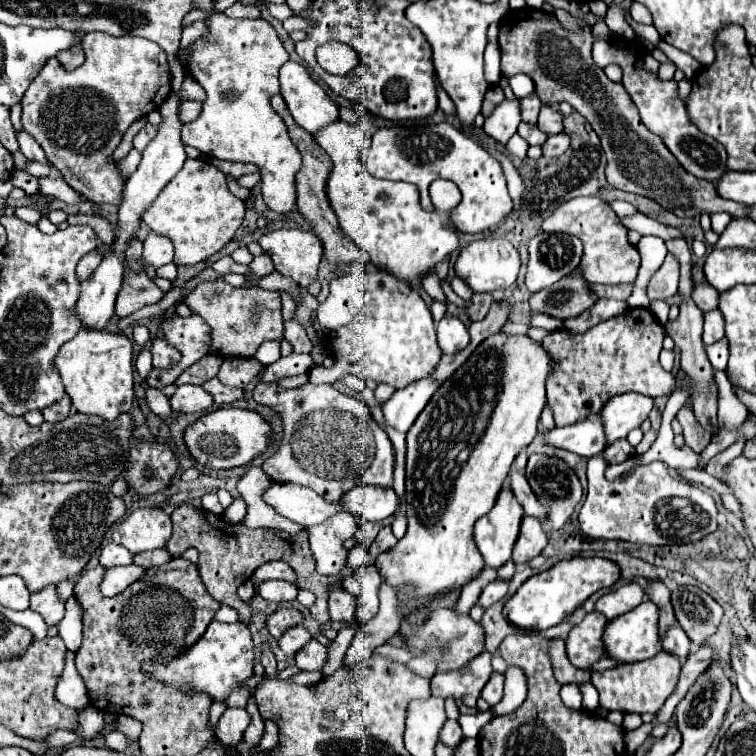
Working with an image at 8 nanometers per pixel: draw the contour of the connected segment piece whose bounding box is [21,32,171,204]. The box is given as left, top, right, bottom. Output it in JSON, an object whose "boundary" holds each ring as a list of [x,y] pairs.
{"boundary":[[[105,32],[87,33],[82,38],[85,50],[85,62],[67,72],[57,58],[51,58],[35,82],[27,88],[21,106],[23,106],[23,128],[41,144],[49,162],[63,174],[65,182],[77,190],[83,198],[101,204],[119,204],[119,194],[123,192],[123,178],[117,172],[115,164],[107,164],[107,156],[113,154],[117,144],[121,142],[125,130],[137,120],[153,112],[159,102],[167,100],[171,94],[171,76],[169,76],[169,62],[165,50],[139,36],[111,36]]]}

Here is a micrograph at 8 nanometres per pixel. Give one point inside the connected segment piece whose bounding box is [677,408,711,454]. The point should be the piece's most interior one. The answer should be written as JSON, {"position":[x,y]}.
{"position":[695,437]}

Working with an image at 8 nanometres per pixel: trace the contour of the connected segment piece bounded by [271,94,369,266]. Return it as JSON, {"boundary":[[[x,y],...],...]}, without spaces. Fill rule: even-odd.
{"boundary":[[[277,94],[277,96],[271,98],[271,106],[283,118],[293,144],[297,146],[297,150],[303,156],[301,174],[297,174],[297,210],[303,216],[303,220],[313,228],[313,232],[321,238],[323,248],[325,248],[325,260],[329,264],[347,264],[347,266],[367,264],[369,262],[367,260],[367,254],[363,250],[359,250],[355,246],[355,242],[351,242],[351,238],[347,238],[343,234],[343,230],[339,226],[339,220],[337,220],[337,214],[335,214],[335,210],[329,204],[329,198],[327,198],[327,178],[329,178],[331,166],[333,166],[331,164],[331,158],[327,154],[323,154],[323,150],[317,146],[317,142],[313,140],[313,136],[309,136],[305,130],[301,130],[299,126],[295,126],[295,122],[293,122],[293,118],[291,118],[291,114],[289,114],[289,110],[285,106],[285,100],[283,100],[281,94]]]}

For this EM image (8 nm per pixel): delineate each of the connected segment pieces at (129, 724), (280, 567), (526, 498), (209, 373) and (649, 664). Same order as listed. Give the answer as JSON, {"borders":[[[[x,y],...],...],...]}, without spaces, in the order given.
{"borders":[[[[117,716],[117,720],[119,720],[117,730],[121,730],[129,740],[137,742],[137,738],[139,738],[139,734],[141,734],[141,728],[143,728],[143,724],[141,724],[139,720],[131,718],[131,716]]],[[[269,562],[269,564],[263,564],[263,566],[251,576],[251,582],[253,582],[255,586],[259,586],[261,582],[265,582],[265,580],[275,580],[275,578],[283,578],[283,580],[295,582],[295,572],[293,572],[291,566],[287,566],[285,562]]],[[[511,472],[509,486],[511,486],[517,502],[523,506],[525,514],[543,520],[543,506],[539,506],[537,498],[535,498],[535,494],[531,490],[531,486],[527,484],[527,478],[523,474],[519,474],[519,472]]],[[[213,354],[203,356],[203,358],[193,364],[191,368],[187,368],[187,370],[177,378],[175,384],[177,384],[177,386],[183,384],[205,384],[205,382],[211,378],[216,377],[221,362],[223,362],[223,358],[219,358],[219,356],[213,356]]],[[[659,652],[655,658],[635,662],[635,664],[623,664],[613,670],[605,672],[591,672],[591,682],[599,692],[599,702],[601,708],[611,712],[659,712],[669,694],[673,694],[677,682],[679,682],[679,672],[681,672],[681,662],[667,652]]]]}

